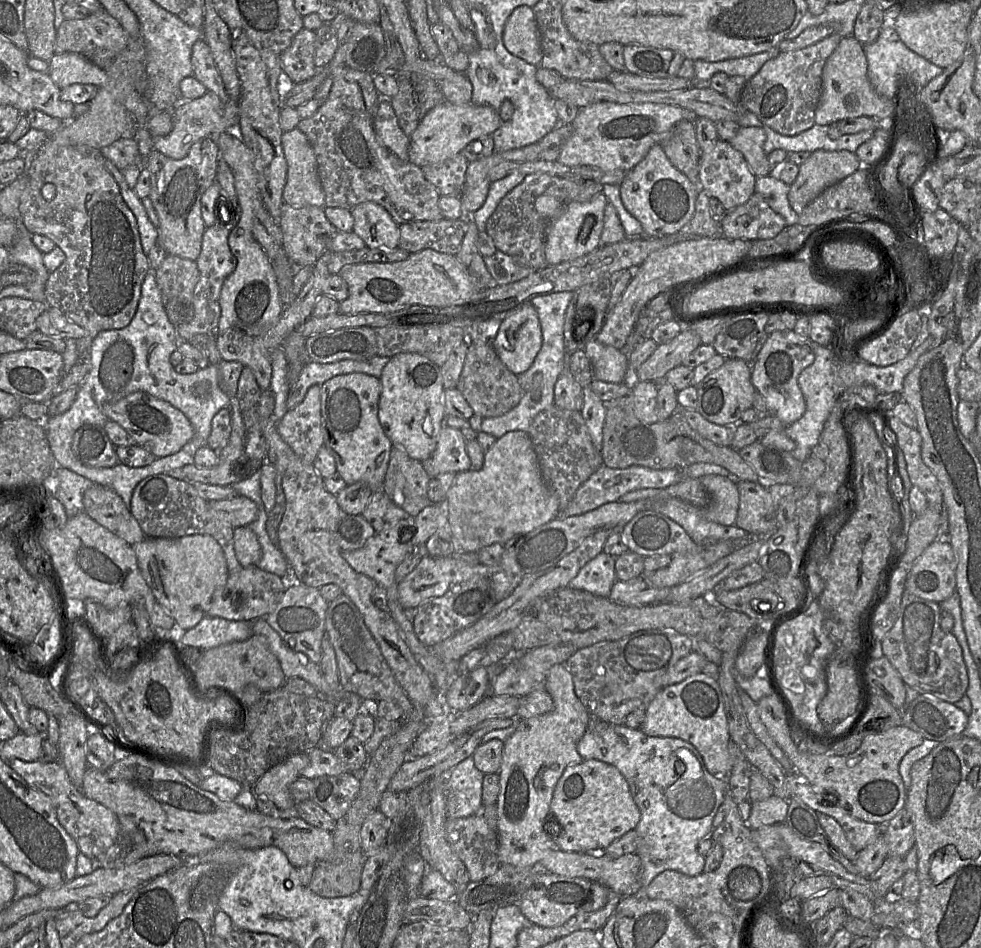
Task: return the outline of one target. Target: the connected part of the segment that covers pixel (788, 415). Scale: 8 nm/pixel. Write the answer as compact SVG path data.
M794 330L771 333L758 353L751 370L751 382L765 400L767 413L785 425L799 420L806 411L806 402L798 385L800 373L815 360L808 339L801 338Z

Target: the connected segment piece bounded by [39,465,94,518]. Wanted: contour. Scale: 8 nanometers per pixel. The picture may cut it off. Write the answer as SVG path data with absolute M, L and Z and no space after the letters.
M60 466L43 481L39 489L49 489L66 511L67 517L84 512L83 495L94 483L89 479Z

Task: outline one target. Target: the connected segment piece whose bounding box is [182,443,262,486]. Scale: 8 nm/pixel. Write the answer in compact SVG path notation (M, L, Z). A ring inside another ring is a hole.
M229 443L218 450L218 463L211 468L199 468L195 464L182 467L186 480L191 483L231 486L249 478L261 467L260 462L253 462L244 448L237 448Z

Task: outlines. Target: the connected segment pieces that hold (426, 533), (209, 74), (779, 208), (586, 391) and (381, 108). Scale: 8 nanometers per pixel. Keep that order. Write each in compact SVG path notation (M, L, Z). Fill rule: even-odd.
M431 504L413 518L415 534L409 532L407 537L401 534L401 541L410 542L414 547L424 545L447 522L445 504Z
M199 39L194 43L191 53L191 64L194 77L208 91L215 93L227 105L229 103L229 96L205 39Z
M771 175L756 177L755 180L755 193L762 196L770 208L784 218L786 226L798 223L799 218L789 204L789 189L789 185Z
M590 386L583 388L583 404L580 412L588 428L593 446L600 452L606 409L604 402L592 391Z
M380 98L374 116L374 131L383 146L401 160L409 161L409 137L400 128L390 100Z

